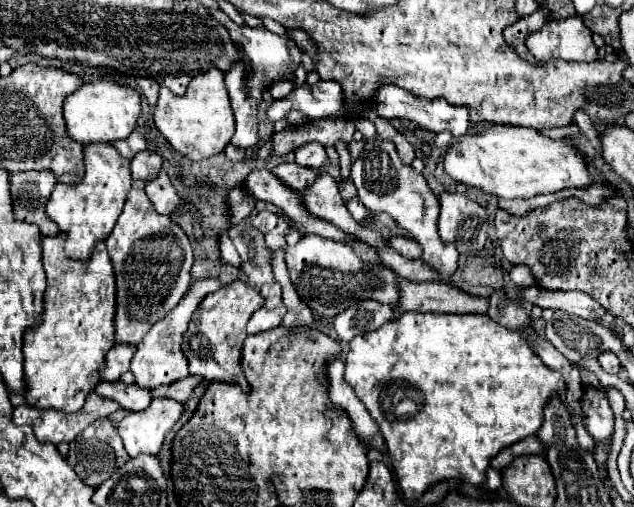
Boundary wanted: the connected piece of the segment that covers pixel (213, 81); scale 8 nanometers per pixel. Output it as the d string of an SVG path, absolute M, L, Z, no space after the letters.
M212 67L210 71L196 75L184 95L174 95L170 89L160 87L158 105L154 109L154 125L168 143L190 161L202 161L222 153L234 133L234 115L224 85L224 73Z

